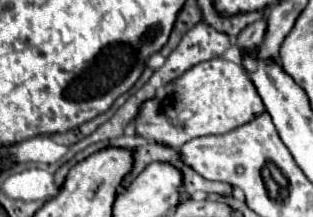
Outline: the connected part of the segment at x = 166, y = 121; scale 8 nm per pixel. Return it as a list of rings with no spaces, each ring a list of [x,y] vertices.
[[[224,58],[208,60],[204,64],[190,68],[188,72],[184,72],[184,76],[178,76],[170,84],[168,96],[168,104],[164,104],[164,98],[154,96],[152,100],[146,100],[140,106],[134,118],[136,136],[154,140],[162,146],[180,148],[182,144],[198,136],[226,134],[250,122],[256,114],[264,112],[264,104],[242,66],[228,62]]]

